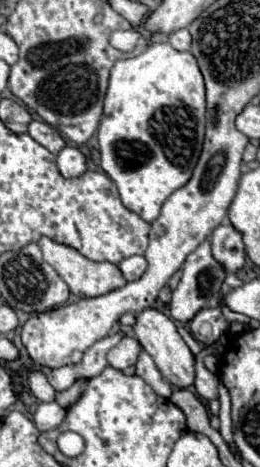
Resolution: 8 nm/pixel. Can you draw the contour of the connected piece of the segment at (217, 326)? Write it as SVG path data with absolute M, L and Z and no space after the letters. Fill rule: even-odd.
M203 308L193 318L193 336L201 346L207 346L219 340L219 336L225 334L227 328L229 328L229 322L225 320L219 308Z

